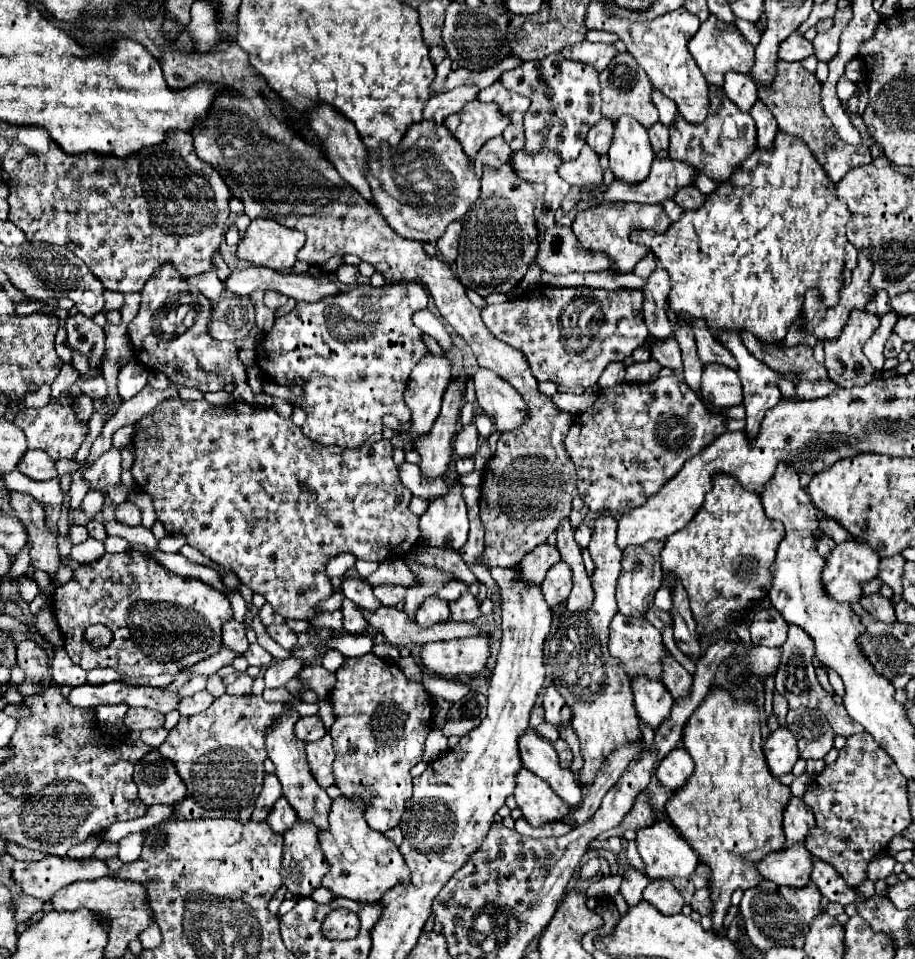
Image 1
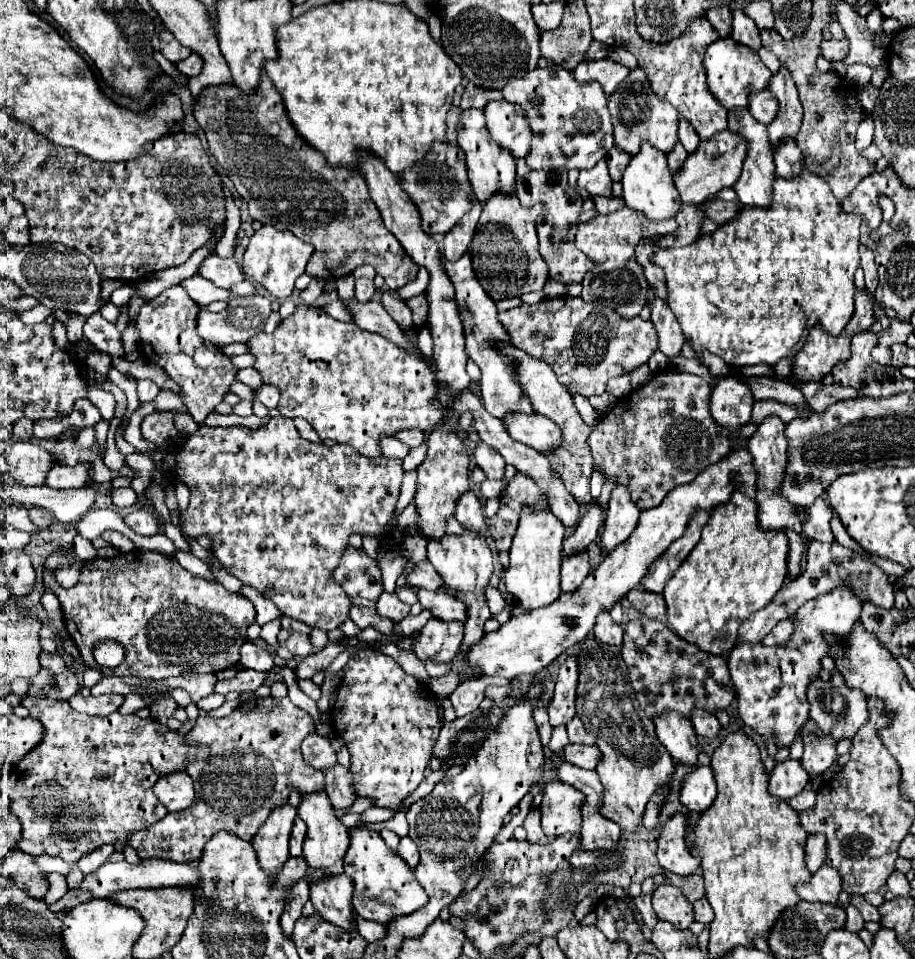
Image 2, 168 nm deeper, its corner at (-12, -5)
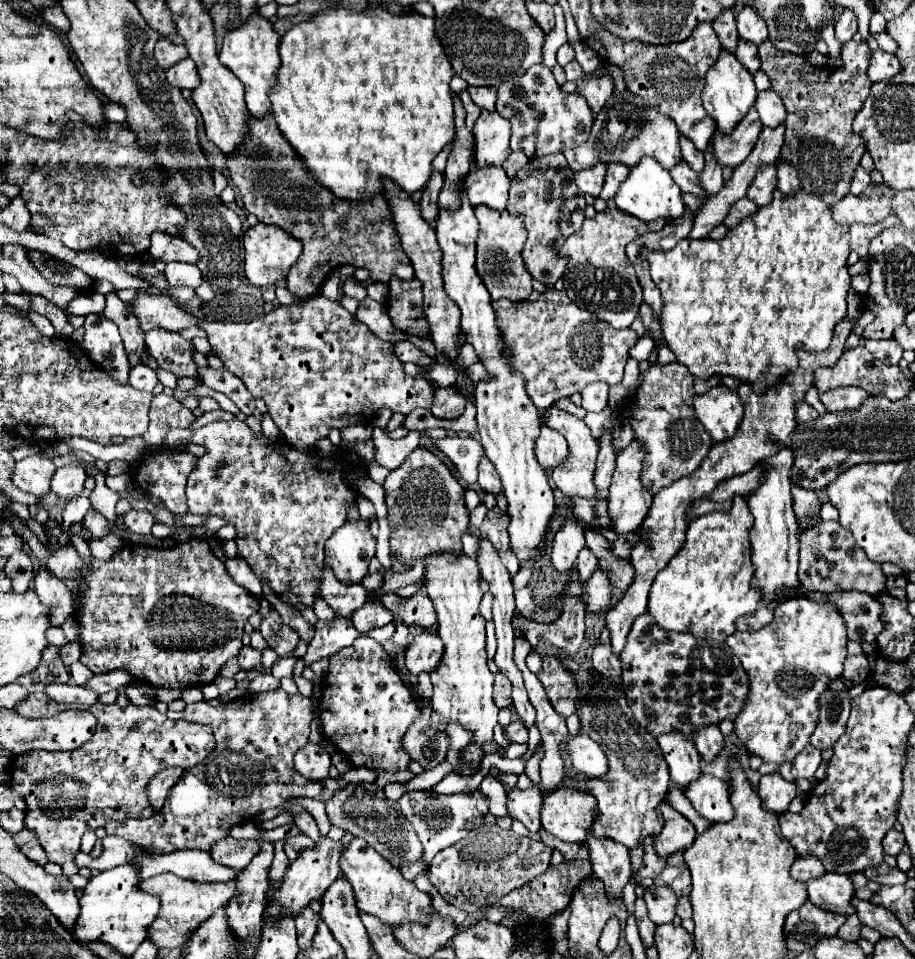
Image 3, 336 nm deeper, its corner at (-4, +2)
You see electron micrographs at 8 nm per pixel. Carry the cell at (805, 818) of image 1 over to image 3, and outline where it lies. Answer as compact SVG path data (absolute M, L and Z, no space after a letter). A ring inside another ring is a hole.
M816 855L798 857L792 865L792 877L798 881L808 881L810 877L820 877L822 873L824 873L824 867Z

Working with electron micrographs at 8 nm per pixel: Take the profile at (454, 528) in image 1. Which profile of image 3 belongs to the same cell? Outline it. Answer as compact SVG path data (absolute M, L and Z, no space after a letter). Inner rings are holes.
M440 553L440 557L428 557L424 567L424 585L434 601L434 609L438 615L438 631L444 641L444 657L434 669L432 685L432 713L430 727L444 731L444 721L458 719L464 729L474 731L474 739L470 745L460 749L460 757L464 767L458 769L460 775L476 773L480 759L484 757L480 745L492 739L492 729L496 725L498 707L492 701L492 685L494 673L488 669L486 657L486 619L480 615L482 589L480 589L480 567L468 555L452 557L452 553Z

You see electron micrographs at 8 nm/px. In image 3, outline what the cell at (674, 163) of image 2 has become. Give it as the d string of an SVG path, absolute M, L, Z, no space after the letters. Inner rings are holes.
M684 159L680 161L680 165L676 165L676 169L670 169L670 175L684 193L702 195L702 189L698 187L698 175L690 169L690 165Z

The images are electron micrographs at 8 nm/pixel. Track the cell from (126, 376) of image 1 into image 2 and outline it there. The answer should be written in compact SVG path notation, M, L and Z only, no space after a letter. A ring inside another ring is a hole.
M140 380L140 382L138 382L138 396L140 396L140 402L154 400L158 392L160 392L160 388L158 388L152 380Z

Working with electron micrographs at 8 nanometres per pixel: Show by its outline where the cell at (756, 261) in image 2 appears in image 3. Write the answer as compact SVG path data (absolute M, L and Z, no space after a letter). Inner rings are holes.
M776 189L770 205L760 207L756 213L748 215L740 225L730 229L720 241L714 241L710 237L706 237L706 239L688 239L686 237L670 251L646 251L646 261L650 265L652 281L660 289L662 301L664 301L662 319L660 319L662 321L662 335L664 335L664 341L668 343L668 347L674 351L676 361L686 365L690 369L690 373L700 379L706 379L712 373L734 375L734 377L740 377L742 381L750 381L754 391L762 393L766 387L776 383L782 375L786 375L788 371L792 371L798 365L796 345L804 345L804 349L810 349L810 351L828 349L836 323L846 317L846 293L848 293L850 281L852 281L848 267L846 267L846 259L850 253L848 229L850 229L848 225L838 225L836 221L832 221L830 205L824 205L824 201L812 197L812 193L798 189L792 197L784 197Z

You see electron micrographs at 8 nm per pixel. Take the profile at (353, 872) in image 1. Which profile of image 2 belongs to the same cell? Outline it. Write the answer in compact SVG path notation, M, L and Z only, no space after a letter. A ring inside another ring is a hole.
M350 830L350 848L344 856L344 872L354 882L352 902L358 904L358 914L364 920L388 924L396 916L406 916L428 904L428 894L420 888L408 864L392 852L378 832Z

